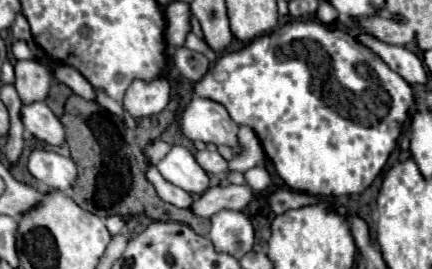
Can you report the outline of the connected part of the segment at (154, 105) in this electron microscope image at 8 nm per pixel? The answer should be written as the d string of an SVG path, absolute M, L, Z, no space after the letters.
M155 78L151 82L133 80L125 92L123 106L133 118L159 114L169 104L171 84L165 78Z

